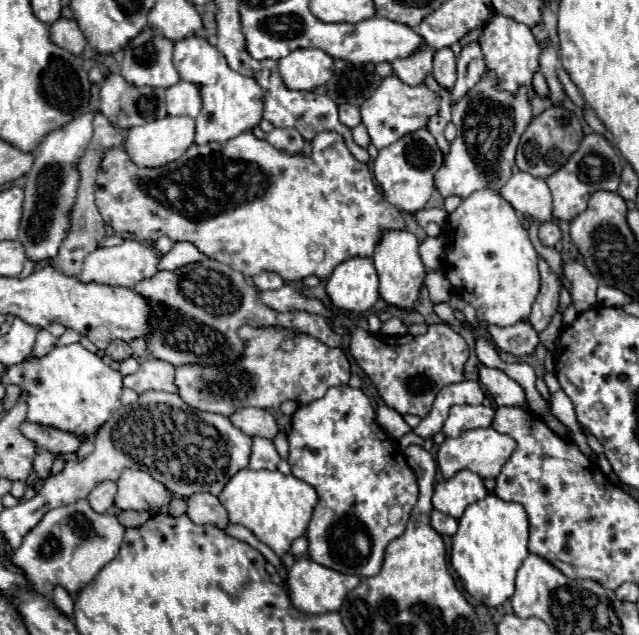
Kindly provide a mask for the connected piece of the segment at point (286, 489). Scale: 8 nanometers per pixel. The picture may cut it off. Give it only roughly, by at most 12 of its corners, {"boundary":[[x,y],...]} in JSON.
{"boundary":[[278,470],[234,474],[230,524],[278,556],[306,534],[318,494]]}

